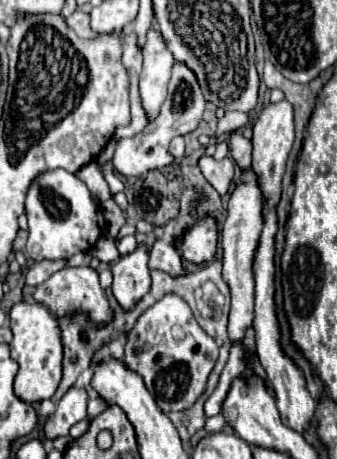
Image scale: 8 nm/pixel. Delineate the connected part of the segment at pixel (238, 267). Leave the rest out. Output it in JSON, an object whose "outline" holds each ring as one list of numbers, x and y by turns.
{"outline":[[253,170,239,176,237,188,231,192,229,206,227,206,227,220,221,232,221,246,223,246,223,280,231,288,231,314,229,314,229,336,231,340,243,340,245,328,253,322,253,256,261,234,261,208,263,196,257,184]]}

